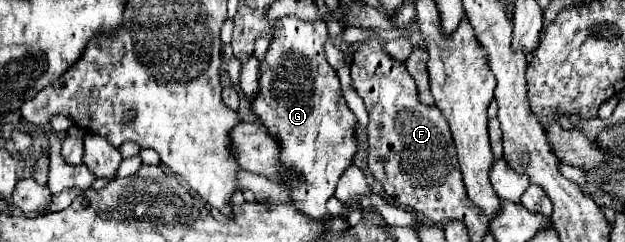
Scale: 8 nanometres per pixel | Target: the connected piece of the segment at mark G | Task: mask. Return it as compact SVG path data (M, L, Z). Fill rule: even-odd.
M282 17L260 61L260 91L252 101L254 115L280 145L280 183L290 191L290 205L312 221L328 215L326 201L358 147L358 121L342 97L336 71L324 57L326 35L324 23Z

